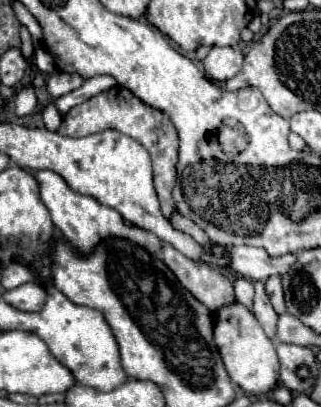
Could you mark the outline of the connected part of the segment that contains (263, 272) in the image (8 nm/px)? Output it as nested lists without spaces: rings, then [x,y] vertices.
[[[225,246],[225,248],[231,254],[229,266],[237,274],[249,280],[259,280],[259,282],[265,282],[273,274],[283,276],[297,260],[295,254],[273,258],[263,248],[253,248],[253,246]]]

